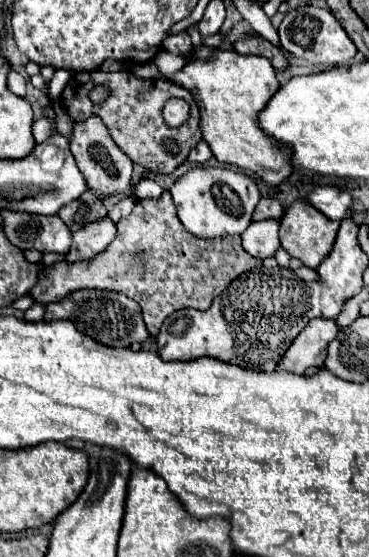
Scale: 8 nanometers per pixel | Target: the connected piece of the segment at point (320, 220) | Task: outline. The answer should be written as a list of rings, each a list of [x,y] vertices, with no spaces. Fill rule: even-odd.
[[[306,198],[294,200],[292,206],[284,212],[282,216],[282,226],[280,226],[280,244],[282,248],[292,256],[302,260],[308,268],[318,268],[320,262],[330,254],[340,222],[334,222],[330,218],[326,218],[320,210],[316,210],[314,206],[310,206],[310,202],[306,202]]]

